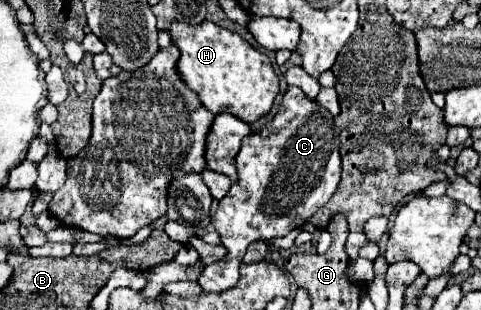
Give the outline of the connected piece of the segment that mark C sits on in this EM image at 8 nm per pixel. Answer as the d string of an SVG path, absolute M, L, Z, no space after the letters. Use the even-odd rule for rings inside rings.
M287 87L277 115L259 131L247 135L237 153L237 181L219 201L215 231L227 247L227 257L203 269L197 283L207 293L221 293L239 281L239 265L249 243L285 237L305 223L335 193L341 179L339 127L317 101L307 99L299 87Z

